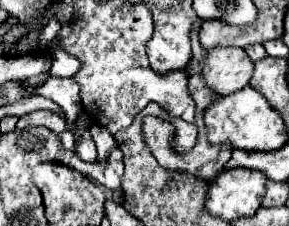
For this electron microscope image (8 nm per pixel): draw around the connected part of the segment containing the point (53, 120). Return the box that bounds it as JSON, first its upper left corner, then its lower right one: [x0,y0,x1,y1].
[18,110,66,134]

